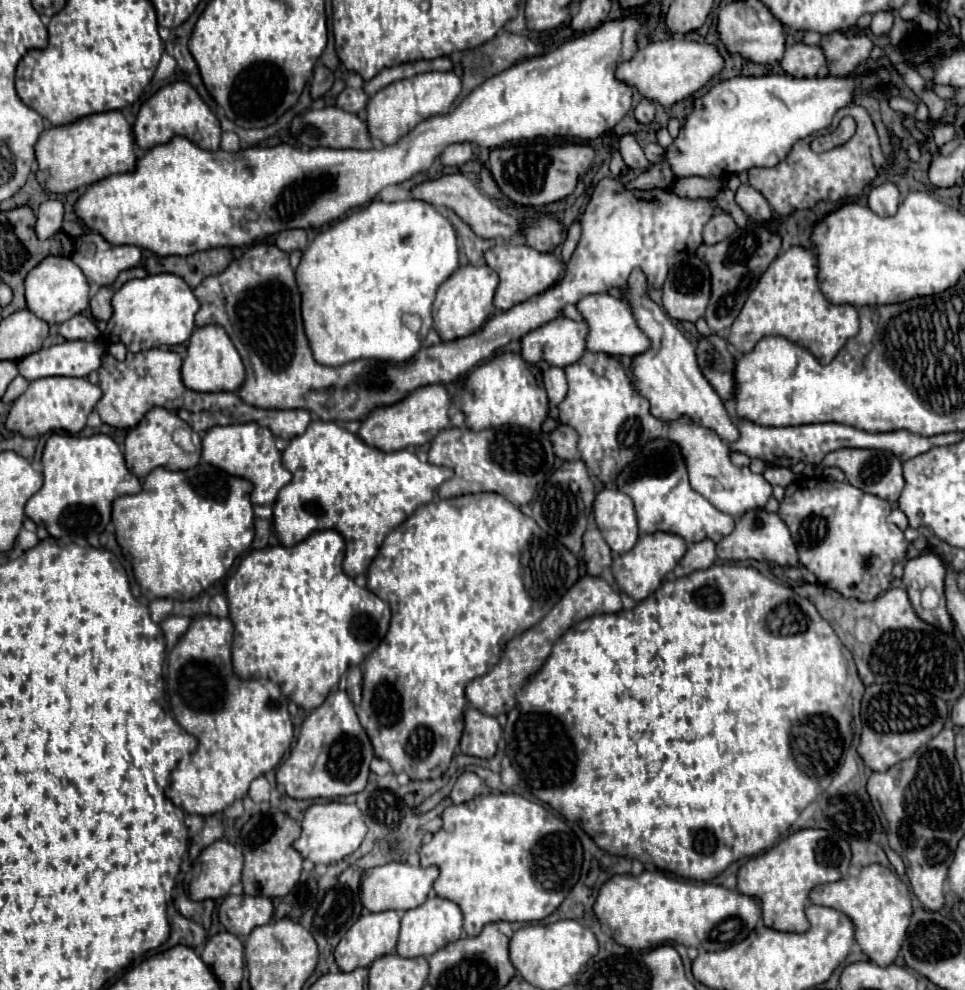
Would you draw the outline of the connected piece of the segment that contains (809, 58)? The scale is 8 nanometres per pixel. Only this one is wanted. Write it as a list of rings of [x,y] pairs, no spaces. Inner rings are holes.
[[[792,44],[786,48],[780,66],[790,76],[816,76],[820,68],[826,64],[824,52],[820,46],[806,46],[806,44]]]

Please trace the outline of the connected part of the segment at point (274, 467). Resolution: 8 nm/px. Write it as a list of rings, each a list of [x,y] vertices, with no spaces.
[[[248,422],[248,424],[232,424],[232,426],[216,426],[206,432],[202,438],[202,458],[216,468],[222,468],[230,476],[246,478],[254,484],[252,504],[272,506],[280,488],[286,486],[292,474],[282,466],[280,452],[274,446],[274,436],[268,428]]]

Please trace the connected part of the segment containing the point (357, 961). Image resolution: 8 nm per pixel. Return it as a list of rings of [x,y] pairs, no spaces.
[[[394,910],[360,916],[352,924],[352,928],[346,932],[346,936],[338,942],[338,948],[334,950],[334,958],[336,958],[338,968],[342,972],[352,972],[354,968],[370,966],[378,956],[394,952],[396,942],[398,942],[398,932],[400,932],[400,914]]]

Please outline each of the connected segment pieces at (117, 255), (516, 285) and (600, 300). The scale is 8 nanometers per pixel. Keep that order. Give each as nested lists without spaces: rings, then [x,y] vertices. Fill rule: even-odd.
[[[88,232],[76,240],[72,260],[80,264],[84,276],[88,278],[88,284],[110,286],[122,270],[140,264],[142,250],[138,246],[114,246],[108,244],[100,234]],[[92,244],[94,244],[94,254],[92,254]]]
[[[508,244],[508,246],[494,246],[484,254],[486,266],[494,270],[500,278],[496,294],[494,294],[494,306],[502,312],[510,310],[516,304],[522,304],[530,300],[532,296],[540,294],[542,290],[550,288],[556,284],[560,276],[564,276],[566,266],[556,254],[540,254],[526,244]]]
[[[592,294],[592,296],[582,298],[576,304],[576,308],[590,328],[588,338],[586,338],[586,348],[590,352],[604,352],[608,356],[636,356],[650,346],[650,340],[638,328],[636,320],[624,300],[620,300],[612,294]]]

